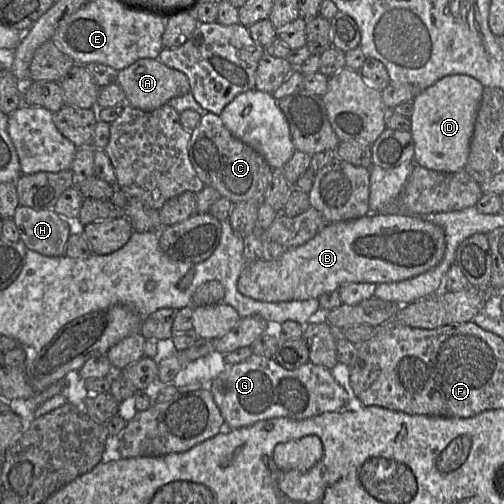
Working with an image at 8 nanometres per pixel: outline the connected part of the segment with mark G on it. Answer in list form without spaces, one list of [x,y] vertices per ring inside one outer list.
[[[252,355],[243,362],[227,365],[225,370],[204,388],[207,388],[213,395],[214,401],[225,420],[225,429],[250,426],[256,422],[277,417],[300,420],[325,412],[349,410],[347,409],[348,394],[334,379],[331,371],[324,366],[315,365],[310,361],[297,369],[287,370],[272,358]]]

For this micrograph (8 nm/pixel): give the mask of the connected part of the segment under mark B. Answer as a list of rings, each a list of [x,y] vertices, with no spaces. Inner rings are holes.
[[[369,213],[368,215],[358,219],[327,224],[319,233],[317,233],[311,240],[309,240],[305,244],[298,247],[286,249],[282,256],[277,260],[255,260],[253,262],[249,262],[238,279],[237,288],[242,295],[264,302],[301,301],[311,298],[318,299],[318,297],[320,297],[322,294],[338,291],[340,287],[347,284],[382,284],[400,282],[414,278],[436,267],[443,260],[445,250],[445,233],[443,228],[440,226],[427,222],[418,216],[393,215],[387,213]]]

